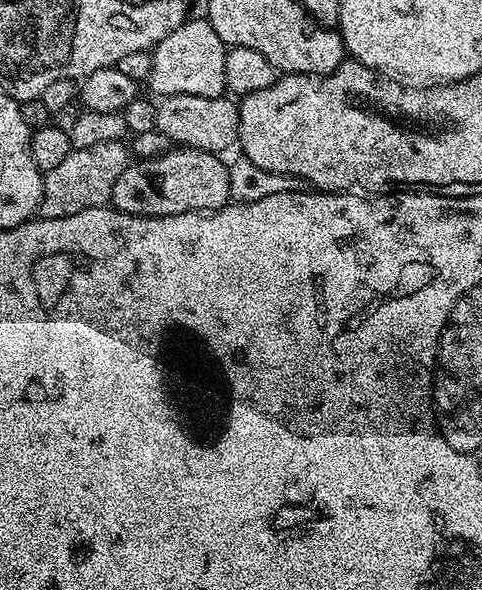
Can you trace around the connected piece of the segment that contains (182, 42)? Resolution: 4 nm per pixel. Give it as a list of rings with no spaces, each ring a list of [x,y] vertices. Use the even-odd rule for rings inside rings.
[[[188,18],[169,38],[161,38],[161,42],[156,44],[151,57],[153,66],[151,67],[151,79],[149,87],[156,92],[154,95],[159,98],[168,96],[180,96],[181,94],[193,94],[201,98],[217,98],[227,92],[227,79],[225,78],[225,58],[227,57],[228,45],[224,44],[221,38],[217,38],[217,30],[205,18]]]

